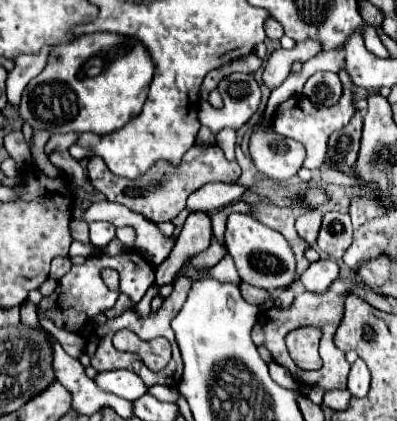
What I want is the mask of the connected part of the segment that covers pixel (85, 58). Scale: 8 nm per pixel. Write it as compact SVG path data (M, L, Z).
M89 33L73 39L65 45L55 45L49 53L47 67L37 75L25 89L19 111L23 121L31 123L33 129L47 129L51 133L97 133L107 135L121 129L127 121L141 113L147 99L149 83L153 79L153 63L147 47L135 37L117 33Z

